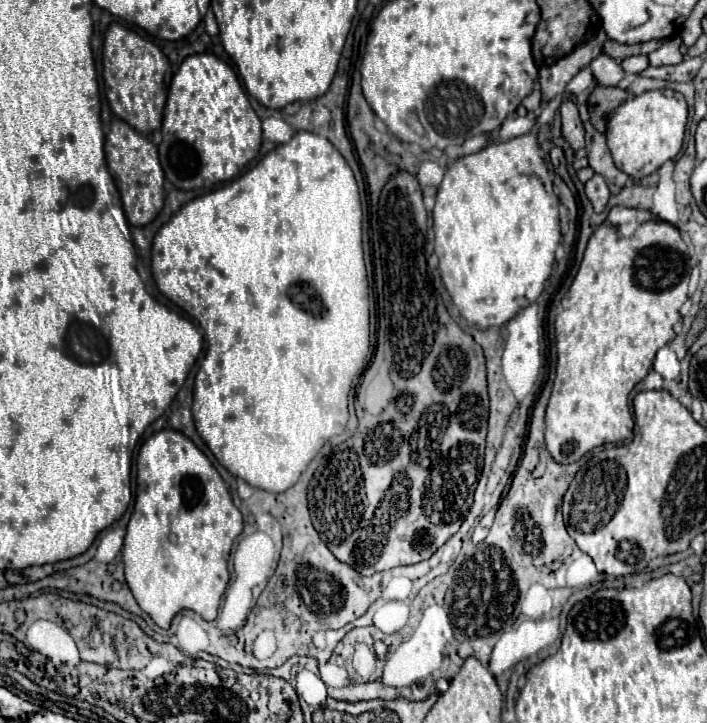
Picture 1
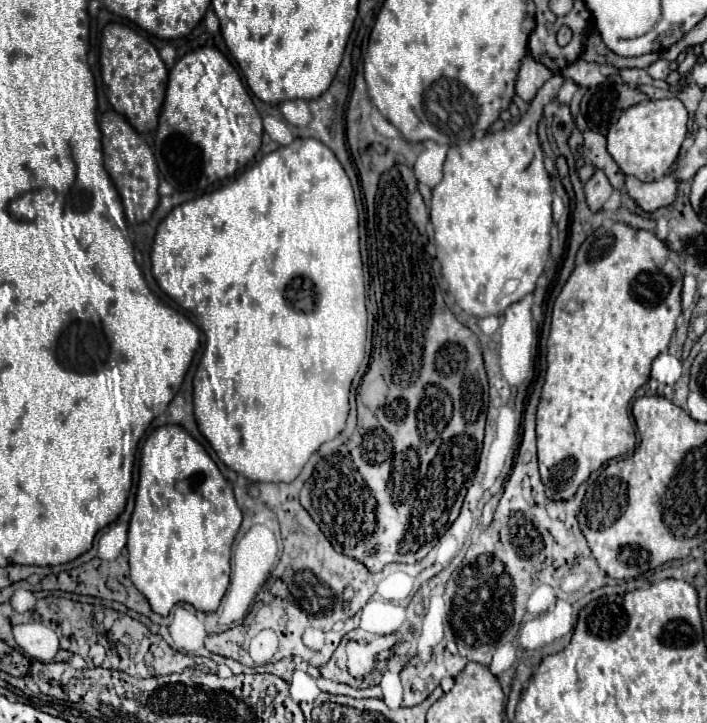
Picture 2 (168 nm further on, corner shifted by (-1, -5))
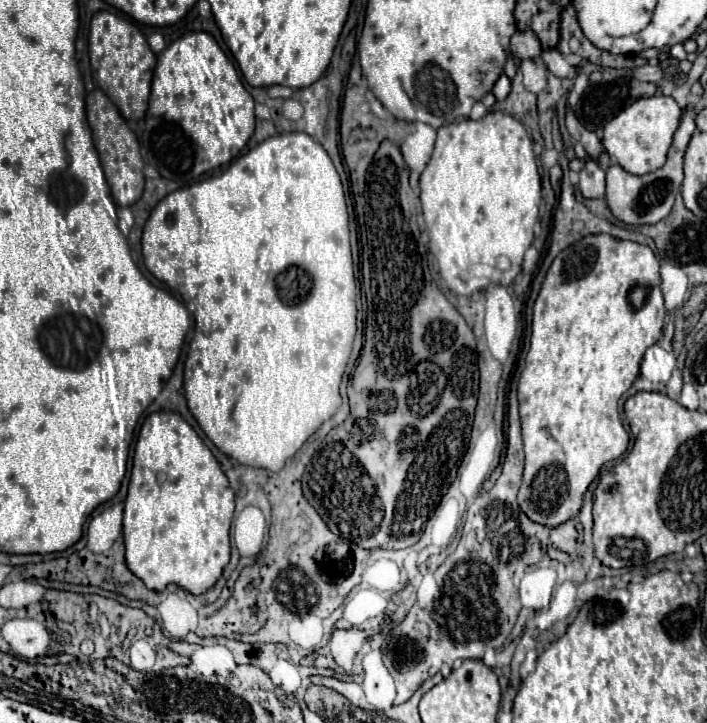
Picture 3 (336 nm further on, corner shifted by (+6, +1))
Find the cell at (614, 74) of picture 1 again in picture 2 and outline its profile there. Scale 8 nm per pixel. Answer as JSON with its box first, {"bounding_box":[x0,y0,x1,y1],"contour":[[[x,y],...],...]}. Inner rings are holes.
{"bounding_box":[559,59,607,87],"contour":[[[583,59],[573,61],[573,65],[569,65],[569,69],[565,69],[565,71],[561,69],[559,75],[561,77],[565,75],[565,79],[573,79],[581,87],[595,87],[595,85],[601,85],[607,81],[607,77],[599,73],[597,63],[587,63]]]}

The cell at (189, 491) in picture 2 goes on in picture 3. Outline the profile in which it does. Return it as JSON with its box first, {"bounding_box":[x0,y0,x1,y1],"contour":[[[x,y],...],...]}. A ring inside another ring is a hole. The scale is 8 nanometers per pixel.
{"bounding_box":[124,411,234,595],"contour":[[[160,411],[146,417],[134,447],[132,475],[124,503],[124,545],[128,569],[152,591],[164,591],[166,585],[178,585],[192,595],[210,591],[222,577],[230,561],[230,523],[234,515],[234,491],[228,485],[218,461],[196,435],[196,431],[172,411]]]}

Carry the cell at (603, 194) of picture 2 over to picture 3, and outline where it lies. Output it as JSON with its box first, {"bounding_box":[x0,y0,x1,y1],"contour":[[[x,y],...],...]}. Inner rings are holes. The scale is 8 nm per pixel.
{"bounding_box":[578,159,606,199],"contour":[[[592,159],[586,161],[584,169],[580,171],[578,189],[580,189],[580,193],[586,199],[604,197],[604,191],[606,191],[606,173],[604,173],[604,169],[596,161],[592,161]]]}

